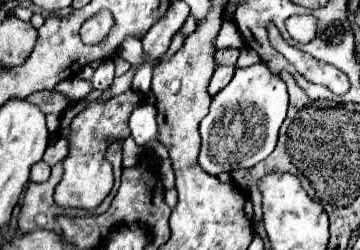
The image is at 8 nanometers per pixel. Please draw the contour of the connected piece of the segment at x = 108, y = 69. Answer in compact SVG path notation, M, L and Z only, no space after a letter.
M109 59L109 61L101 63L101 65L95 69L95 75L93 75L91 83L93 83L95 89L103 91L103 89L107 89L107 85L113 83L113 77L115 77L115 65L113 65L113 61Z

